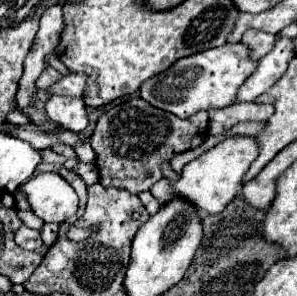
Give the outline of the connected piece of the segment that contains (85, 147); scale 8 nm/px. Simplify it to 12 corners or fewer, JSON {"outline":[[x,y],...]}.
{"outline":[[77,144],[77,158],[95,164],[97,154],[91,144]]}

